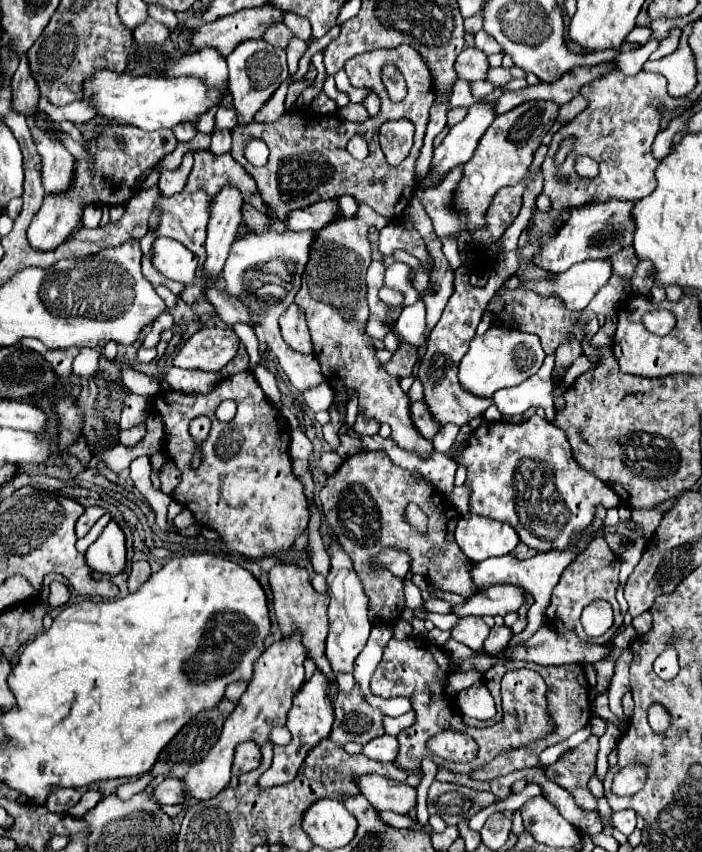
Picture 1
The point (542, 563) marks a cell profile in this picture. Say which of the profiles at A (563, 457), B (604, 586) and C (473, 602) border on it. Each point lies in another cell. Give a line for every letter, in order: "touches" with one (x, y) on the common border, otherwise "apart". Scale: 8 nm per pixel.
A: touches (564, 549)
B: touches (559, 580)
C: touches (501, 584)

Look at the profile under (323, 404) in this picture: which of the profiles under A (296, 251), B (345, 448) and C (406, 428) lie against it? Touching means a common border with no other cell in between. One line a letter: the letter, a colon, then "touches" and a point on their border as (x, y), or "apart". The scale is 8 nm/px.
A: touches (312, 388)
B: apart
C: touches (333, 393)

